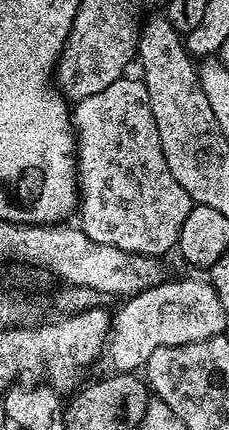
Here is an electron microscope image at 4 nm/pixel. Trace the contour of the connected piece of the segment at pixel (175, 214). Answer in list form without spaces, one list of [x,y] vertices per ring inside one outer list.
[[[122,77],[108,85],[99,93],[94,93],[87,99],[78,100],[77,106],[73,111],[73,130],[77,136],[77,175],[81,198],[77,208],[78,226],[95,243],[104,243],[107,246],[116,246],[117,249],[131,251],[133,254],[153,255],[156,257],[174,248],[179,242],[181,225],[185,225],[185,217],[189,217],[193,202],[185,189],[177,183],[177,179],[170,172],[169,165],[166,163],[165,153],[162,151],[161,137],[158,136],[157,121],[153,117],[153,109],[150,108],[149,93],[142,78]]]

